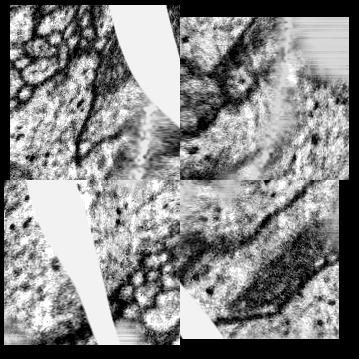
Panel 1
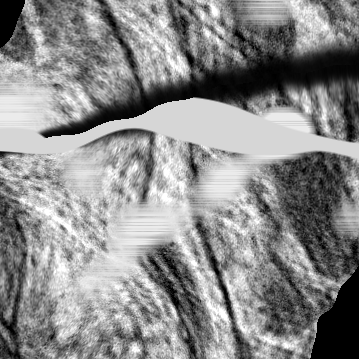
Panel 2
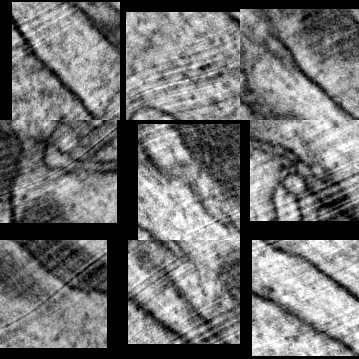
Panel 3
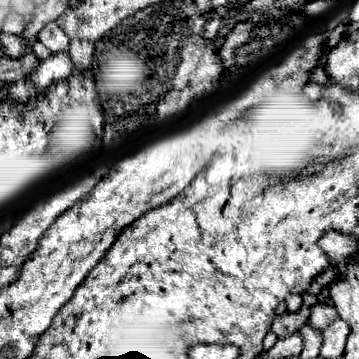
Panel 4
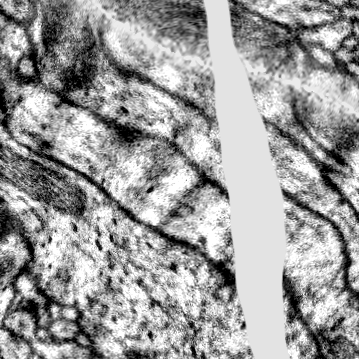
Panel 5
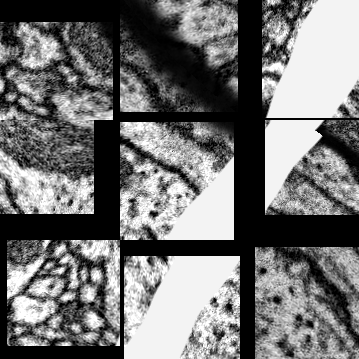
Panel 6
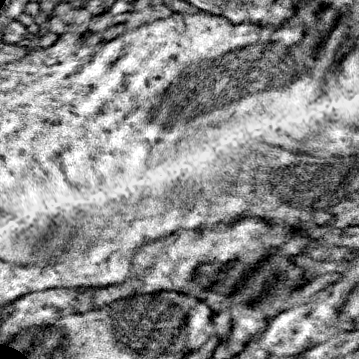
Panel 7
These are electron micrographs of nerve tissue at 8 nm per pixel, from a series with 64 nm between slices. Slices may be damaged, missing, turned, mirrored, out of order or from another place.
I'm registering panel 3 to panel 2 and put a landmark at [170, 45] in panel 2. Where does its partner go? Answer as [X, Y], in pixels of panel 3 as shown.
[84, 37]

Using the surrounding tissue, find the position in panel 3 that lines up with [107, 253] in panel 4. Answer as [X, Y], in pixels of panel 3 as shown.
[24, 43]

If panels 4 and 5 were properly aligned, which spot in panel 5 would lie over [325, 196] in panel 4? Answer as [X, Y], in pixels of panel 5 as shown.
[19, 207]

